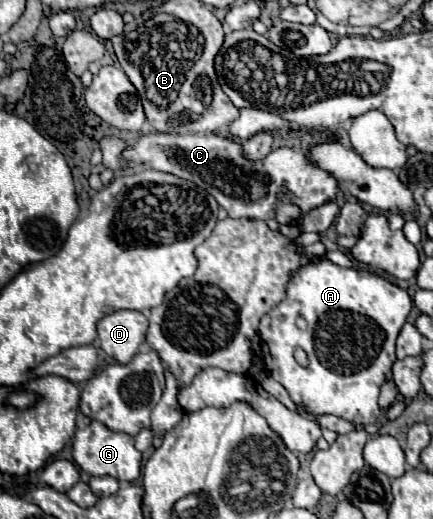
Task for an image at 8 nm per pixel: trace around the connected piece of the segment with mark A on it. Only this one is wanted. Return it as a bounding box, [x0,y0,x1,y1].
[259,260,411,424]

